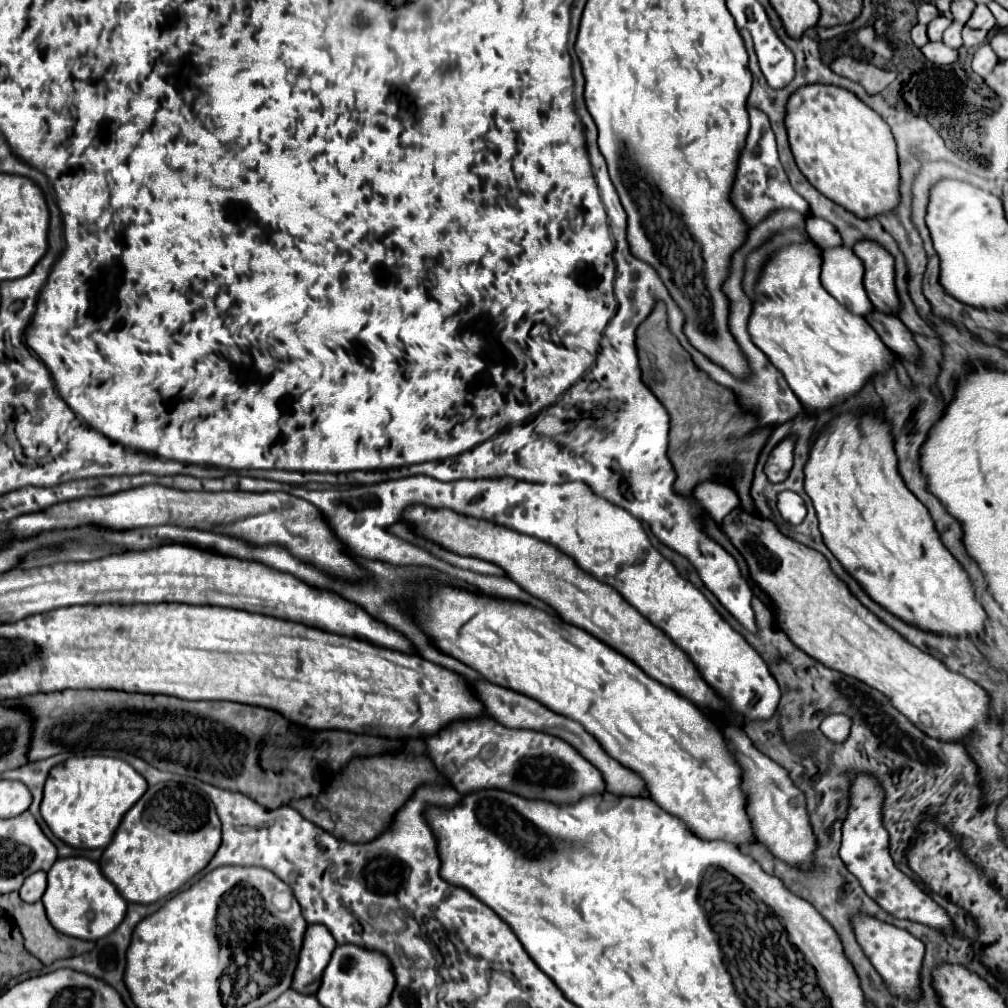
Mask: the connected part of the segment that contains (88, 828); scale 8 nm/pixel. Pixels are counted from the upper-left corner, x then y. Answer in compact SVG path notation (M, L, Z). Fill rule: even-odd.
M67 758L49 772L41 802L41 816L53 834L65 844L75 848L105 848L111 842L125 812L135 806L145 790L147 780L131 764L119 758Z

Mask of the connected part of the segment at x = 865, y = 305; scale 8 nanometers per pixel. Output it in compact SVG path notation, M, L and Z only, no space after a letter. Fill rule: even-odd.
M837 246L823 250L821 282L851 312L865 316L873 308L863 288L863 264L851 248Z

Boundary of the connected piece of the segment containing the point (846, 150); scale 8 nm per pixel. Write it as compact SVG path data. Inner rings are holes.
M807 84L787 100L787 140L801 174L829 200L847 208L859 218L871 218L889 212L899 204L899 162L893 134L885 120L863 104L853 92L827 84Z

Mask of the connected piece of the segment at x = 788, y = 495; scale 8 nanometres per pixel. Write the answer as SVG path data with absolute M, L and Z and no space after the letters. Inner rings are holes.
M781 492L777 508L779 508L783 520L789 522L789 524L801 524L805 514L807 514L803 498L795 492Z

